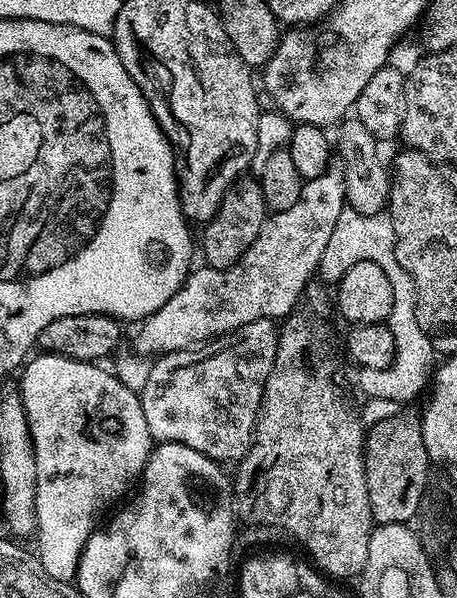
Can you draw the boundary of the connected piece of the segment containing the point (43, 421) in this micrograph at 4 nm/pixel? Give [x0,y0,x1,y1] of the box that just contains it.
[20,354,152,581]

